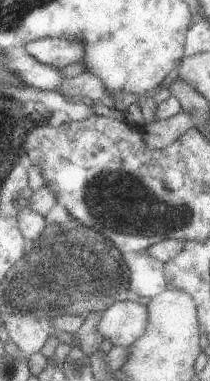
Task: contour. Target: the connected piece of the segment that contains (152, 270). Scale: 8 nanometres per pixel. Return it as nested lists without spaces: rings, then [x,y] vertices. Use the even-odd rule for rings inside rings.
[[[143,252],[131,255],[127,261],[129,289],[136,296],[154,298],[167,288],[164,263]]]

